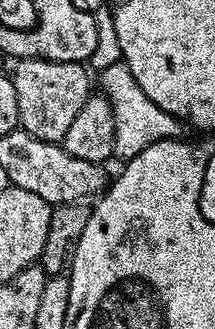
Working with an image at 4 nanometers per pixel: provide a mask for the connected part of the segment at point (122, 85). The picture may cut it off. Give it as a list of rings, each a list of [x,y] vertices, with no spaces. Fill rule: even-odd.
[[[115,58],[112,64],[107,64],[100,74],[99,80],[97,76],[97,84],[101,87],[101,95],[109,102],[109,106],[113,106],[113,130],[115,131],[115,151],[116,157],[120,156],[120,161],[126,162],[132,160],[137,154],[141,154],[141,150],[145,150],[149,146],[153,146],[162,140],[169,140],[180,135],[181,121],[173,114],[169,114],[165,110],[161,110],[161,106],[157,106],[157,102],[153,102],[149,98],[149,94],[145,94],[145,90],[141,90],[141,86],[137,86],[137,78],[133,78],[133,70],[129,70],[129,66],[121,59]]]

